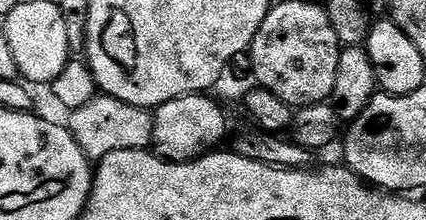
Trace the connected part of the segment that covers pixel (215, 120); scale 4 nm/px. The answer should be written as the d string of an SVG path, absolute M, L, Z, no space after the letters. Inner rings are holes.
M205 93L184 95L175 101L167 101L152 112L153 142L156 154L171 163L188 163L202 155L220 148L225 139L225 130L229 123L225 120L225 111Z

